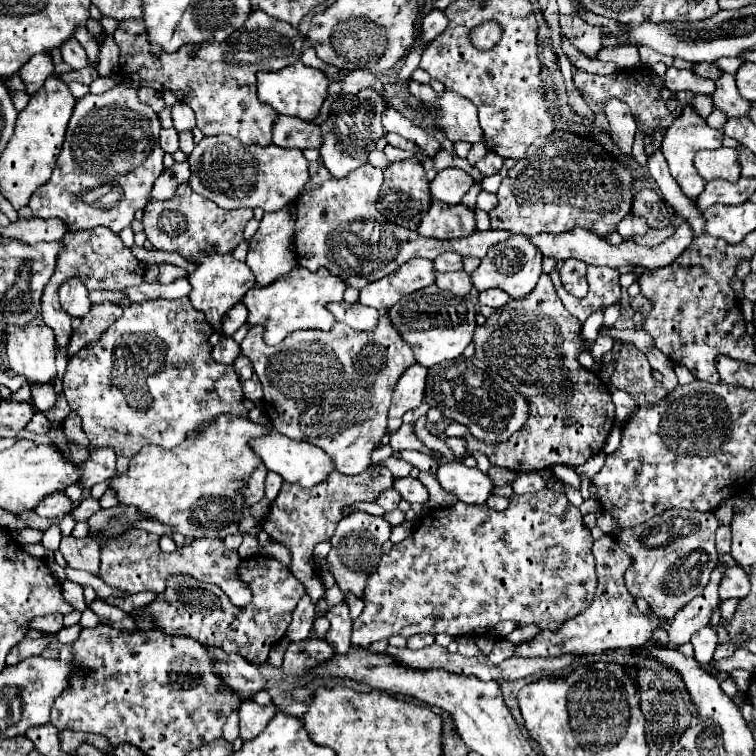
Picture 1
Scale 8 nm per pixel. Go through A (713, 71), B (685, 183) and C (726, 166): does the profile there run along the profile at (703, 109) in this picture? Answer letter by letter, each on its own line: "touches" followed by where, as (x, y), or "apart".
A: apart
B: touches (694, 111)
C: apart

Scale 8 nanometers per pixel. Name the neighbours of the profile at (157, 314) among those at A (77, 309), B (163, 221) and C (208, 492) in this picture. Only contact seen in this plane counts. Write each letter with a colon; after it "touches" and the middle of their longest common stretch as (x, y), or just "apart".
A: apart
B: apart
C: touches (189, 435)

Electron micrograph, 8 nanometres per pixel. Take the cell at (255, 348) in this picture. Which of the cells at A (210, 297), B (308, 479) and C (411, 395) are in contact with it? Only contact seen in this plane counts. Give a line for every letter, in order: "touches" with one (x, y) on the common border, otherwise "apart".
A: apart
B: touches (306, 442)
C: touches (395, 386)

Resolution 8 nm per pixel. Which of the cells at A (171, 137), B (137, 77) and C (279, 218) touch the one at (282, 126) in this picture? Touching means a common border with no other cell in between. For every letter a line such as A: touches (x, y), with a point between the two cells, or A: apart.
A: apart
B: touches (272, 129)
C: apart

